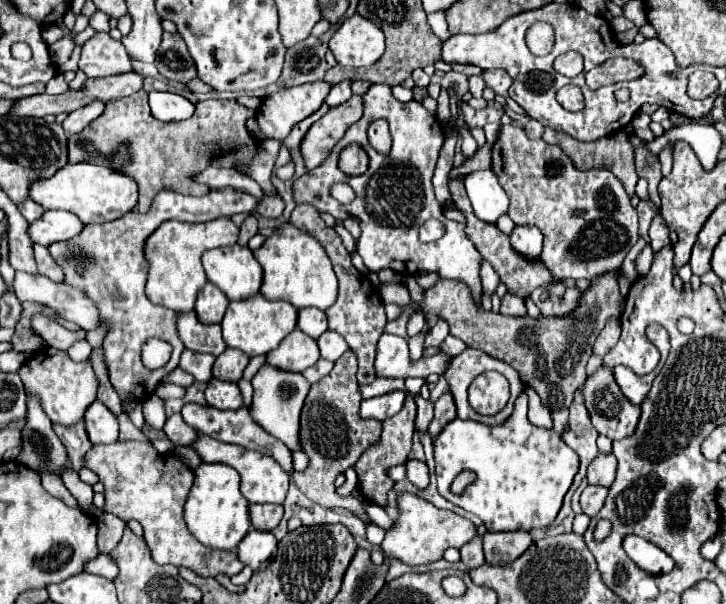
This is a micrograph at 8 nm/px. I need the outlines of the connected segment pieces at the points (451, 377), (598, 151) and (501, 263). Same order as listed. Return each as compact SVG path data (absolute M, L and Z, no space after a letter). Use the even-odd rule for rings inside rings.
M467 347L467 349L465 349L461 355L457 355L457 357L453 357L453 359L451 359L451 363L449 363L447 371L445 371L445 379L447 379L447 383L449 383L449 389L451 389L453 397L455 397L455 405L457 405L457 417L459 417L459 419L473 419L473 421L481 421L481 423L489 426L500 425L506 419L508 419L508 417L512 414L517 395L519 395L519 393L525 389L525 387L523 387L523 383L521 383L521 379L519 379L519 375L517 375L517 371L515 371L515 369L513 369L509 363L503 363L501 359L495 359L495 357L487 355L485 351L479 351L479 349L473 349L473 347ZM491 369L497 369L499 373L503 373L503 375L507 377L511 396L508 404L505 406L505 409L493 416L483 416L479 415L479 413L473 413L473 409L471 409L469 401L467 401L467 389L469 389L469 385L471 385L471 379L475 379L475 375L481 375L483 371L491 371Z
M545 127L543 129L543 135L541 139L545 143L551 143L551 145L557 145L563 149L563 153L567 153L571 157L571 161L575 163L575 167L579 169L595 169L595 167L607 167L609 171L613 171L613 175L623 183L625 191L629 197L635 195L635 185L637 185L637 173L635 173L635 165L633 165L633 145L629 141L629 133L627 131L617 131L613 135L607 135L603 139L597 139L593 143L581 143L577 139L571 139L567 133L563 131L555 131L551 127Z
M453 179L453 181L449 183L449 189L451 189L453 203L467 215L467 237L469 237L469 239L473 241L473 245L479 249L481 257L487 259L487 261L495 267L495 271L499 273L501 281L507 285L507 291L509 291L509 293L515 293L515 295L519 295L519 297L527 297L527 295L531 295L531 291L533 291L535 287L549 285L549 283L553 281L551 273L547 271L547 267L545 267L541 261L539 261L539 263L529 263L529 261L525 261L523 257L519 257L519 255L511 249L509 237L507 237L503 231L499 231L497 225L483 223L481 219L475 217L475 213L473 213L473 209L471 209L471 203L469 203L469 197L467 197L465 187L463 187L461 181Z

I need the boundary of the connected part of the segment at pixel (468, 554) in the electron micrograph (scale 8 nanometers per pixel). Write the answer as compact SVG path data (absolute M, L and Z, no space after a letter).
M477 535L471 543L465 543L461 547L461 561L467 565L467 569L479 567L485 563L483 559L483 547L481 547L481 537Z

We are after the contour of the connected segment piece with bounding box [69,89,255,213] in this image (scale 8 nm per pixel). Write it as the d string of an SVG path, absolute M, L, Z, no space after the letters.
M141 89L135 95L113 99L89 127L69 137L69 163L85 161L131 175L139 185L137 211L147 213L161 189L173 189L181 195L207 195L207 185L195 183L193 175L199 175L213 157L249 147L249 131L245 127L249 113L251 117L255 115L233 99L209 99L197 103L191 119L163 123L151 115L147 91Z

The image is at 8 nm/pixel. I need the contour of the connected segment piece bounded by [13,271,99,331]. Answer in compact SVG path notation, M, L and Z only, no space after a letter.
M23 271L15 273L13 283L19 301L35 301L55 309L63 319L77 323L81 329L89 331L99 323L99 309L83 291L67 285L55 283L43 275L29 275Z

